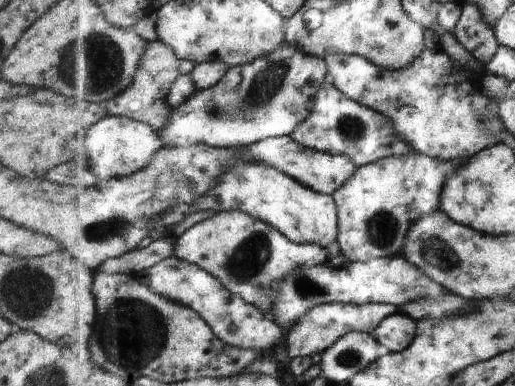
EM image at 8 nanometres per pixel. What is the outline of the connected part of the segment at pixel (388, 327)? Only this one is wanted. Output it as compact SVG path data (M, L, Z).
M404 312L396 313L387 318L375 333L379 340L392 353L408 350L418 336L418 324Z

